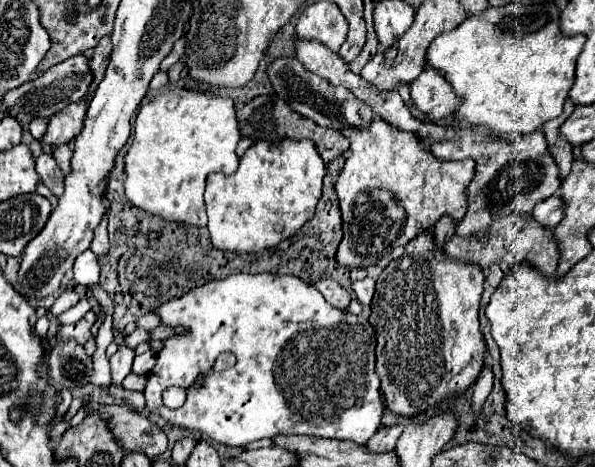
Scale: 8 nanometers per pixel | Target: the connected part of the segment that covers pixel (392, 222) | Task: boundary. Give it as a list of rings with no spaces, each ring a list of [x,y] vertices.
[[[373,118],[369,128],[341,132],[351,144],[335,184],[343,216],[343,240],[337,250],[341,266],[375,266],[375,260],[389,254],[395,244],[407,244],[419,232],[431,230],[449,210],[447,196],[453,196],[453,210],[465,210],[467,184],[475,174],[473,158],[457,162],[435,158],[419,136],[397,130],[381,118]]]

